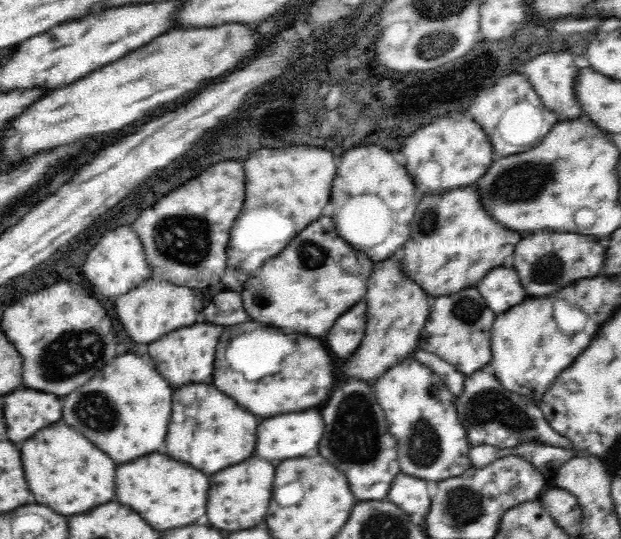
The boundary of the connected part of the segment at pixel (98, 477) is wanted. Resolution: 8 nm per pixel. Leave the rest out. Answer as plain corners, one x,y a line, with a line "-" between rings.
66,425
42,429
32,439
26,439
22,443
22,465
26,467
26,483
30,483
36,503
60,515
84,513
114,499
116,463

